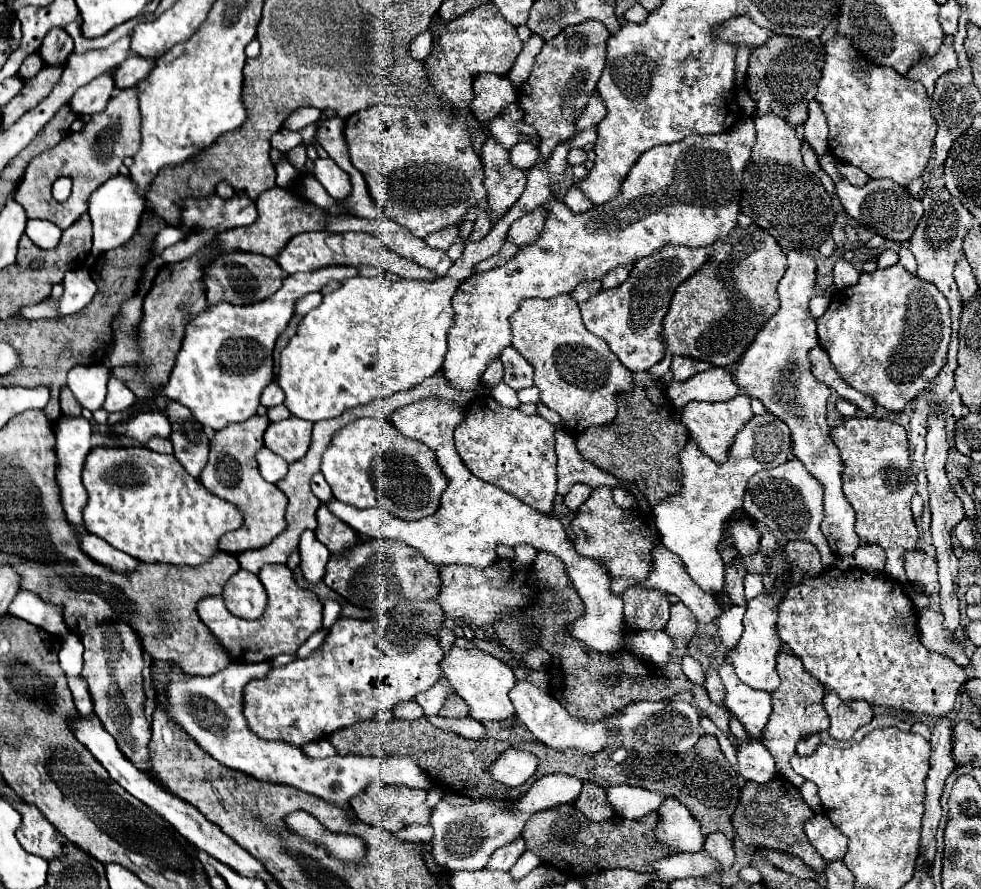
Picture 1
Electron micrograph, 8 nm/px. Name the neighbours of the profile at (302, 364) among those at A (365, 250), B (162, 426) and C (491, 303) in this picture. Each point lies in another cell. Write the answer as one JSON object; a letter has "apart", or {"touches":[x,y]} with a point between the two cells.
{"A":{"touches":[419,280]},"B":"apart","C":{"touches":[453,319]}}

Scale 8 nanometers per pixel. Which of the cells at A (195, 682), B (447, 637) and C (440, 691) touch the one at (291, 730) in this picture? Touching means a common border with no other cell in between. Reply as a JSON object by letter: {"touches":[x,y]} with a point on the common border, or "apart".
{"A":{"touches":[248,723]},"B":{"touches":[439,638]},"C":{"touches":[429,688]}}

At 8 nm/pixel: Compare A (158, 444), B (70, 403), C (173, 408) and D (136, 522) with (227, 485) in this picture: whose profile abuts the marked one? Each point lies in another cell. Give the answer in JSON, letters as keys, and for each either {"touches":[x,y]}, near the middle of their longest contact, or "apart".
{"A":"apart","B":"apart","C":{"touches":[207,460]},"D":{"touches":[229,503]}}

